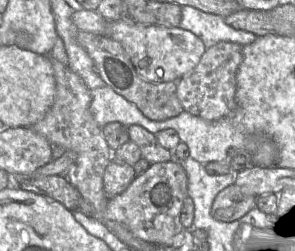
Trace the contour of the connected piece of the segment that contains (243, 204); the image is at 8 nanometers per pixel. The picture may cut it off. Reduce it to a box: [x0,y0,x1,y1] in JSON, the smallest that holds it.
[212,186,258,222]

